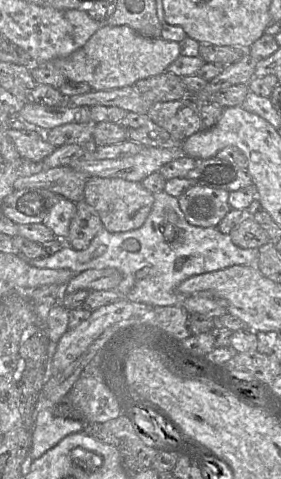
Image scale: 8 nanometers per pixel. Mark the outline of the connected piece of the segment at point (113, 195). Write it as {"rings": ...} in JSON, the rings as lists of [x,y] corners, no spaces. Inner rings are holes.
{"rings":[[[90,177],[85,184],[83,200],[97,212],[103,228],[109,233],[120,233],[140,228],[150,214],[154,197],[141,182],[121,178]]]}

